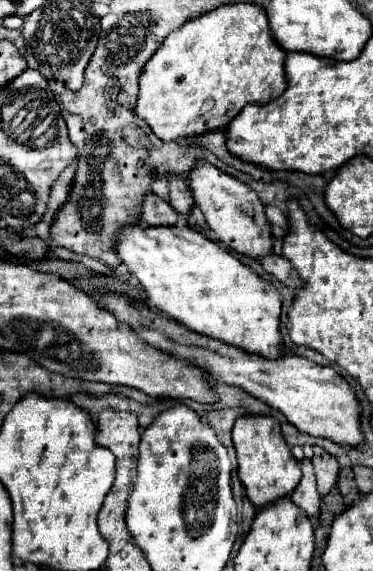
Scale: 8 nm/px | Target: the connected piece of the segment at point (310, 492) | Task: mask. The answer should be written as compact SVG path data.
M304 458L300 462L300 470L302 470L302 480L294 488L290 498L312 518L318 514L318 508L320 508L320 494L316 490L316 478L314 478L314 470L312 470L312 462L308 458Z

